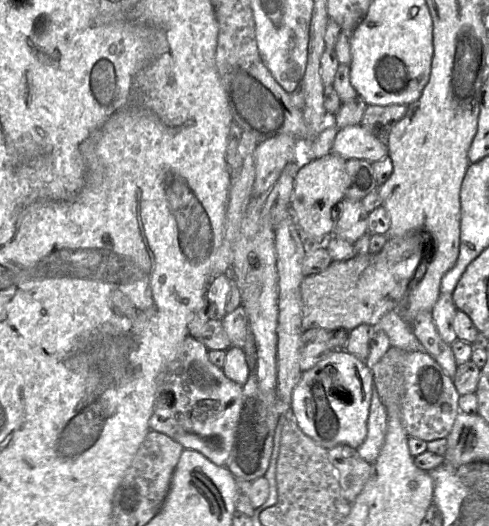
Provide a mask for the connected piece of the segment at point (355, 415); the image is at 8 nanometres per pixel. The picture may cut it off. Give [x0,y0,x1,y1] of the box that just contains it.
[291,349,373,450]

